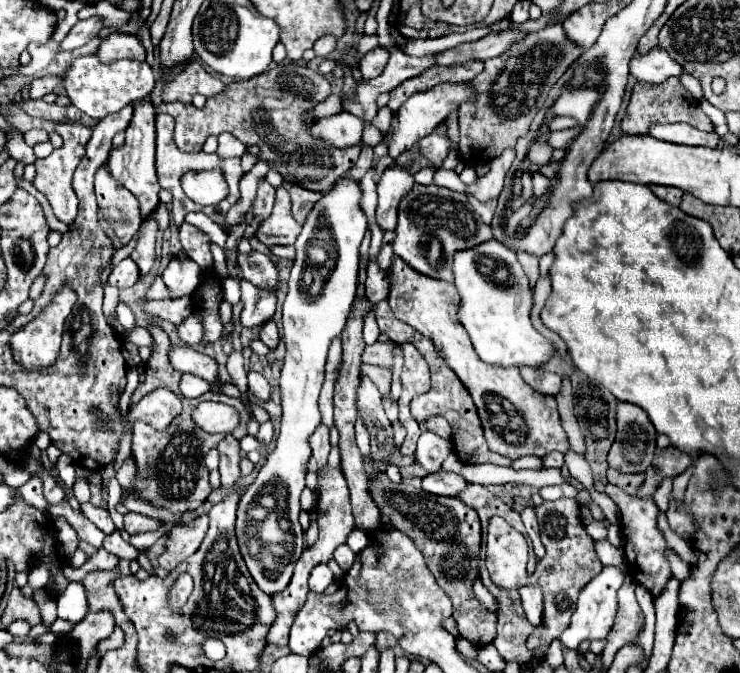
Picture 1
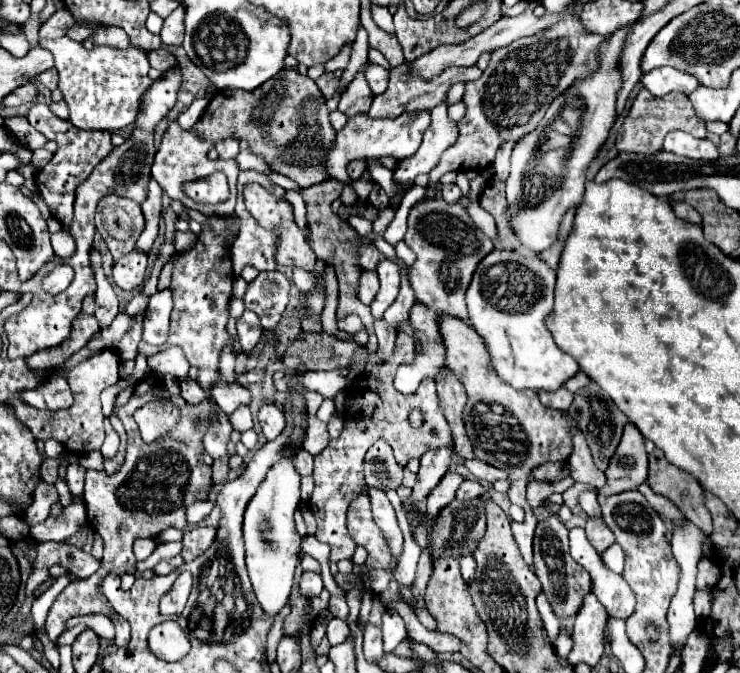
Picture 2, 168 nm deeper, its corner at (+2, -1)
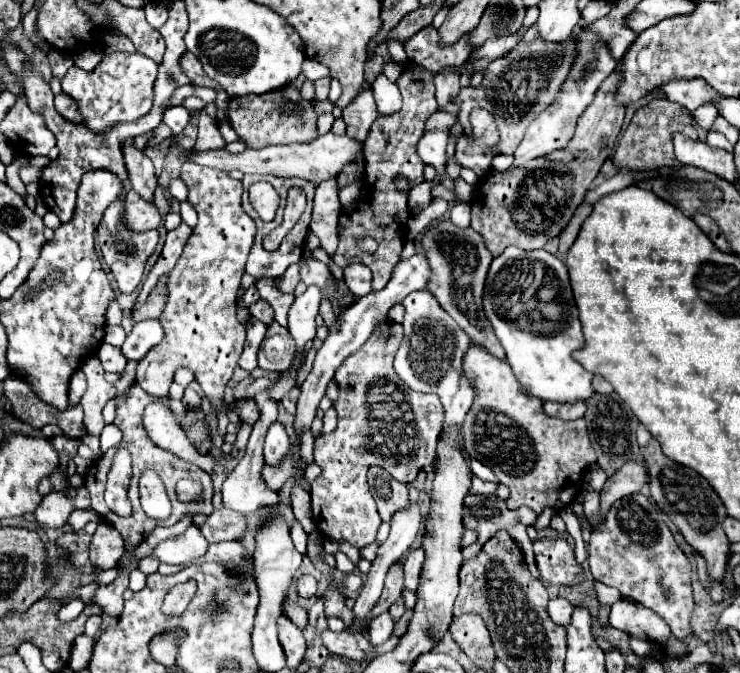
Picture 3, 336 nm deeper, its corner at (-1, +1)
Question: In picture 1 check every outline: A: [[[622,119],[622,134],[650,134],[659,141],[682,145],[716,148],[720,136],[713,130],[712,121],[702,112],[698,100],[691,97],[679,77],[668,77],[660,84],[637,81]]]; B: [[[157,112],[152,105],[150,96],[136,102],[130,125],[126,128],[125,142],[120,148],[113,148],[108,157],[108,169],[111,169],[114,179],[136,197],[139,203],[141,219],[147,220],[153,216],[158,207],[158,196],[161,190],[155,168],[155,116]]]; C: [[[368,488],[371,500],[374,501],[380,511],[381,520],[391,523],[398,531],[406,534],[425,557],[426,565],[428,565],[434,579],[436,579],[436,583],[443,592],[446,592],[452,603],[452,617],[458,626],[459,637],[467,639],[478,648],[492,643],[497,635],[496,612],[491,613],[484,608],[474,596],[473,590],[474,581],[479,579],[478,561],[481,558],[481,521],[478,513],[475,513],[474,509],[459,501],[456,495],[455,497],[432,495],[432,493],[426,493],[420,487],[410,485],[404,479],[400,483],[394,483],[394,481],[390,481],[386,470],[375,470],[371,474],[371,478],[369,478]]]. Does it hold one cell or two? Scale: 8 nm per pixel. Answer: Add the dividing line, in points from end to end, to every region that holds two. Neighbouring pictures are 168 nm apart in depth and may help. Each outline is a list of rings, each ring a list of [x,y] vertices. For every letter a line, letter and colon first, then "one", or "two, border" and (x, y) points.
A: two, border (712, 131), (702, 130), (686, 122), (676, 121), (653, 123), (648, 128), (649, 133)
B: one
C: one

